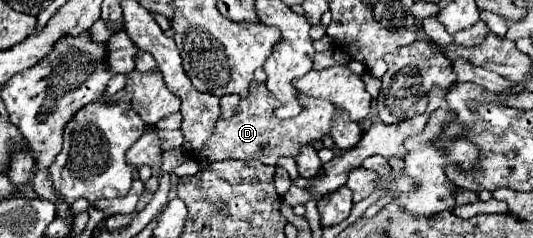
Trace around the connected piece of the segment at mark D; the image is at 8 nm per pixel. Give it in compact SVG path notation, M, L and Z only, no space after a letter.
M252 82L250 84L250 98L242 100L238 96L222 96L222 116L218 120L218 126L206 142L206 150L202 150L198 162L202 168L202 162L218 162L226 158L234 160L258 160L262 164L274 166L280 156L298 156L300 148L306 144L314 144L318 140L324 140L324 136L332 134L332 122L336 118L338 108L332 106L326 100L306 98L302 94L302 102L306 102L306 110L302 114L282 122L274 116L274 96L266 96L266 86Z

